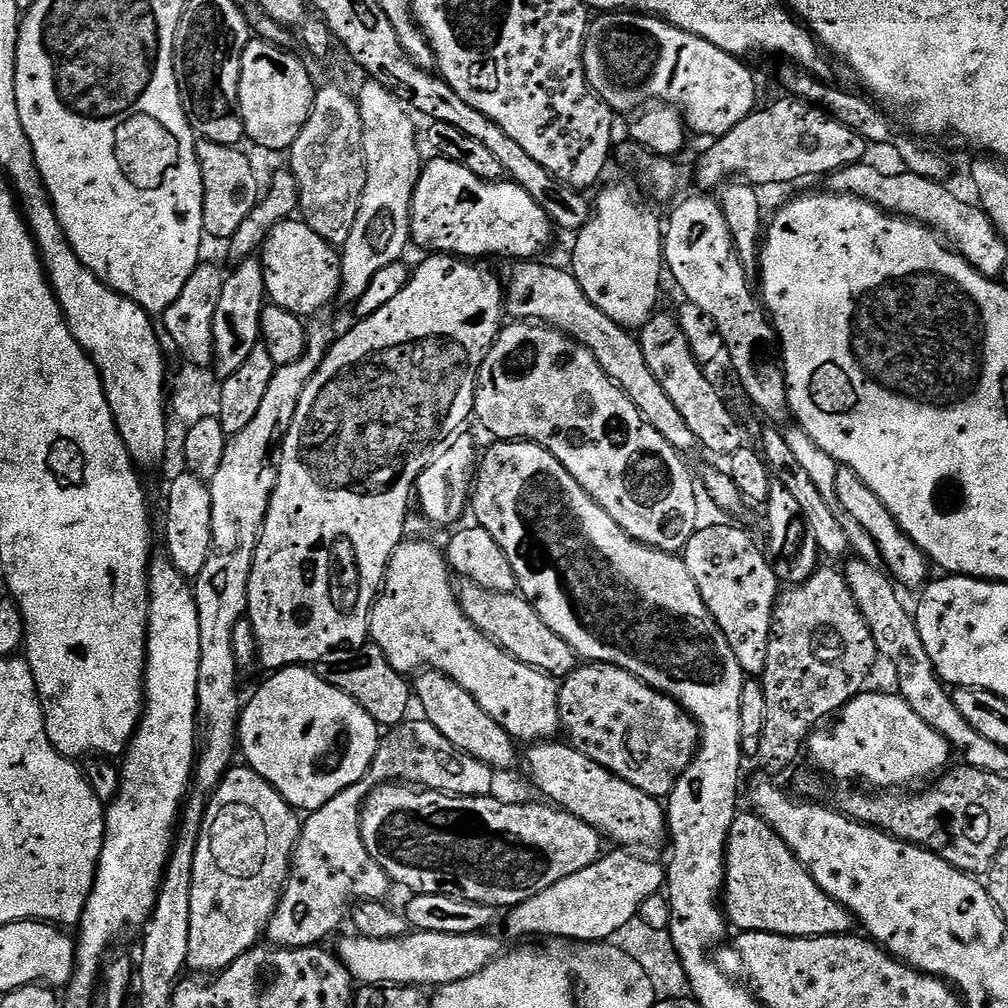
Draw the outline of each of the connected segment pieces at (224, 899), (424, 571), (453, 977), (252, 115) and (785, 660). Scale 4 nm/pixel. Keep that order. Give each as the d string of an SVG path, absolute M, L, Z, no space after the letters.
M241 764L228 769L224 781L217 786L208 802L204 828L194 854L194 874L190 886L189 969L215 974L261 943L262 933L267 929L268 919L274 914L288 880L292 853L296 851L300 837L302 820L296 816L299 816L297 809L282 799L276 789L271 788L252 768Z
M405 539L394 550L388 568L384 572L384 583L377 595L368 617L368 630L371 643L377 644L386 654L390 666L401 674L415 673L423 666L449 676L458 686L462 686L470 697L478 702L490 716L506 730L516 742L548 742L555 732L561 731L560 715L558 714L558 694L560 689L557 681L545 672L534 670L522 662L518 662L506 650L499 648L486 634L478 631L466 618L456 600L454 576L448 566L445 553L427 539Z
M409 931L397 940L366 938L349 934L340 940L338 959L348 967L353 981L364 986L382 984L411 984L443 986L470 978L501 955L502 947L492 934L434 934L433 932Z
M249 39L246 50L242 54L242 70L238 82L238 106L240 117L244 123L245 137L253 140L260 148L268 152L287 153L292 143L302 134L302 126L306 126L306 118L312 113L312 103L316 97L316 88L312 84L312 76L308 68L287 47L272 44L269 40Z
M820 566L817 567L816 571L813 572L812 576L809 577L809 579L806 582L802 582L801 584L793 584L791 586L785 587L783 591L781 591L780 595L776 597L776 605L772 610L772 625L770 626L770 640L768 642L768 645L766 646L766 662L764 663L764 671L762 673L762 679L760 680L760 685L762 686L762 690L764 691L766 700L766 720L762 722L762 734L760 735L760 745L758 746L758 750L755 752L754 756L755 759L760 759L761 766L764 767L765 770L768 772L780 772L783 770L783 768L790 767L791 764L794 763L795 760L799 758L800 752L802 756L802 749L805 747L808 737L812 735L814 731L814 726L816 726L812 724L818 723L819 720L826 719L827 716L829 716L829 718L835 717L837 713L839 713L840 709L848 705L855 696L859 696L861 692L865 691L867 684L864 683L867 682L868 675L871 674L872 667L875 666L876 660L878 661L878 653L876 651L876 643L874 642L874 634L870 634L870 626L866 622L866 618L862 618L862 610L858 610L858 604L854 602L854 596L850 594L850 588L844 578L843 571L836 569L835 572L835 570L832 568L824 568L824 566Z

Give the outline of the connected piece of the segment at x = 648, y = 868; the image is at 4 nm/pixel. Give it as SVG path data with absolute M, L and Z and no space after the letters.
M612 850L609 854L601 855L600 859L596 860L590 866L586 866L586 870L578 870L578 874L570 874L570 878L562 878L558 882L554 882L554 886L546 886L546 890L542 890L538 894L534 894L534 898L523 900L520 904L514 904L507 909L508 916L508 932L512 936L548 936L544 938L559 938L564 942L608 942L613 939L612 935L615 932L620 932L627 926L631 920L637 919L640 911L640 904L646 902L646 898L657 895L665 887L666 884L666 868L663 863L655 864L652 860L643 860L640 854L632 850Z

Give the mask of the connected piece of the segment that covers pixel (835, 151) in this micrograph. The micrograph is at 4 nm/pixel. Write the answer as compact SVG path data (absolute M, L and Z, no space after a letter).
M783 98L769 108L757 107L749 116L742 118L734 130L726 135L713 139L712 144L700 156L696 164L697 189L719 189L725 182L739 178L753 186L760 184L792 184L795 180L808 180L811 176L827 178L833 172L842 170L846 166L854 166L865 159L864 151L870 148L867 140L863 140L850 126L842 126L833 116L828 115L822 108L814 104L805 104L795 98Z

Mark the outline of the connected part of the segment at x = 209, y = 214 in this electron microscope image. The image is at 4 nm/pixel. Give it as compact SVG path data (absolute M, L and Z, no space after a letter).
M197 139L196 157L202 170L202 222L205 237L221 242L231 240L234 230L242 226L246 214L254 210L256 201L262 195L262 180L256 177L252 169L252 160L239 147L230 144L219 144L209 140Z

